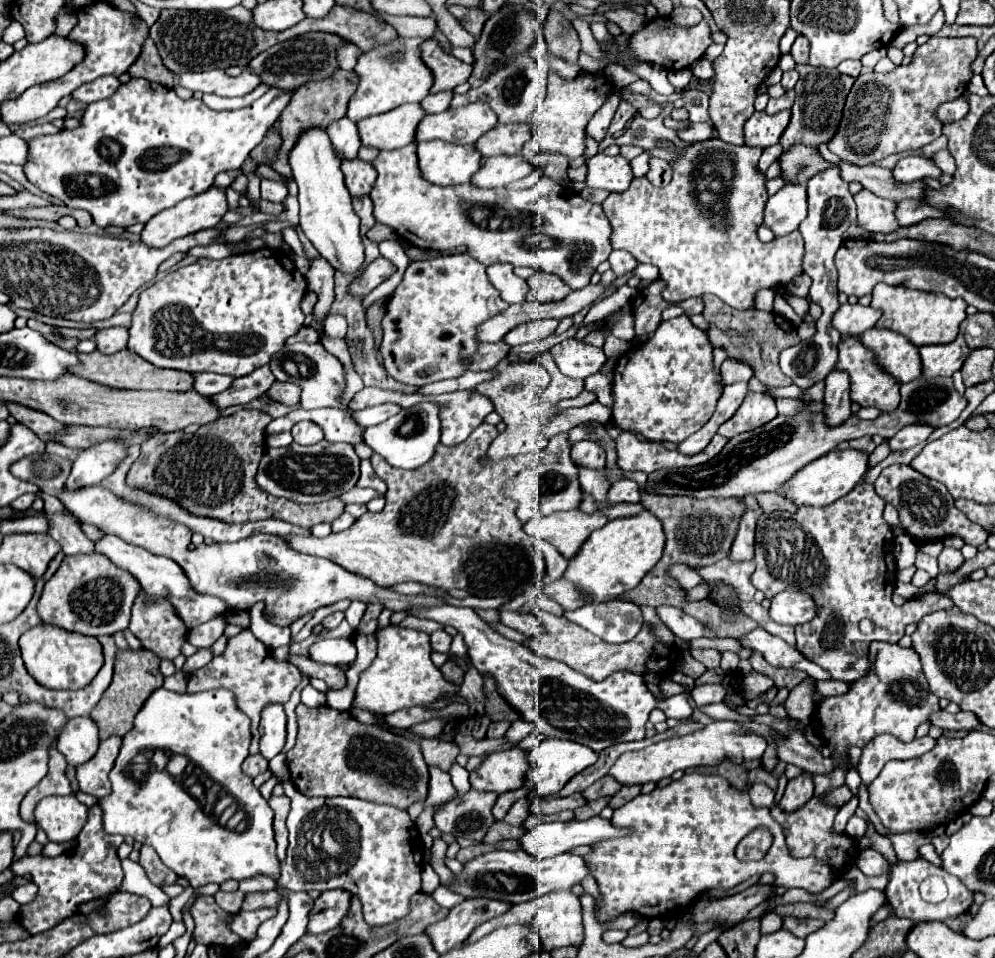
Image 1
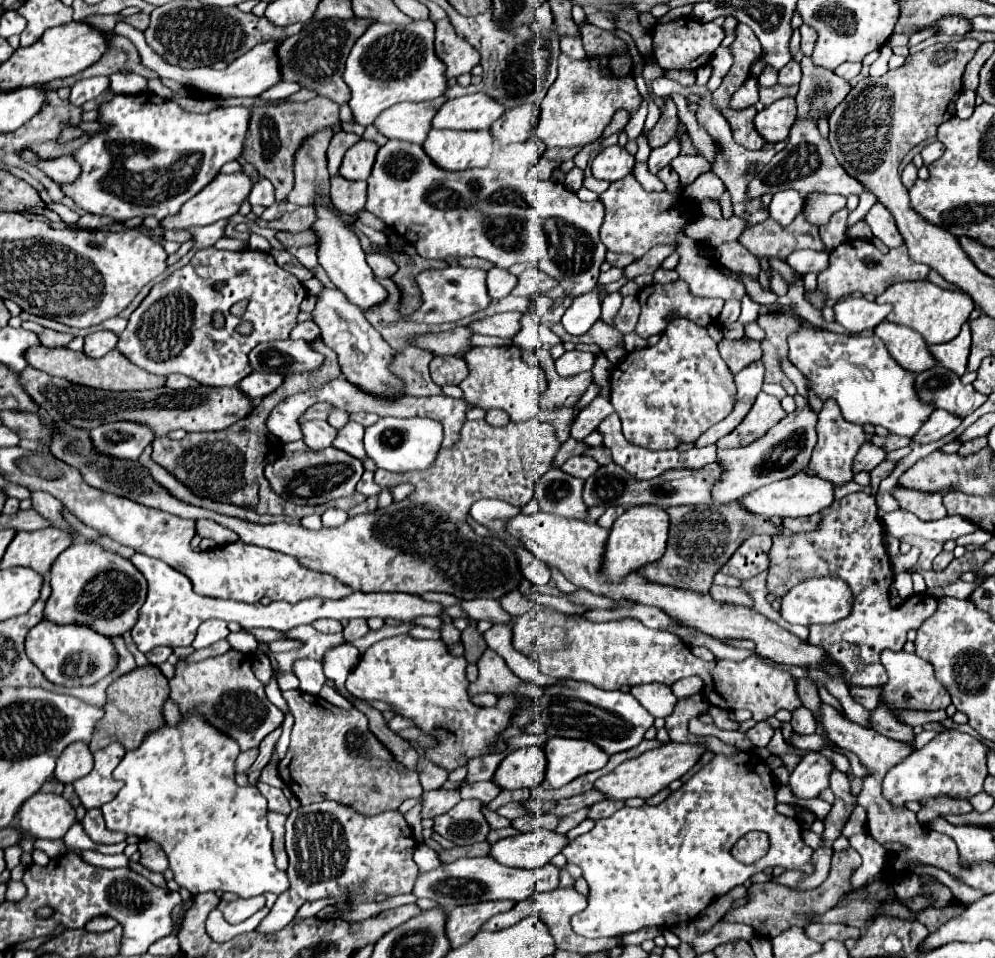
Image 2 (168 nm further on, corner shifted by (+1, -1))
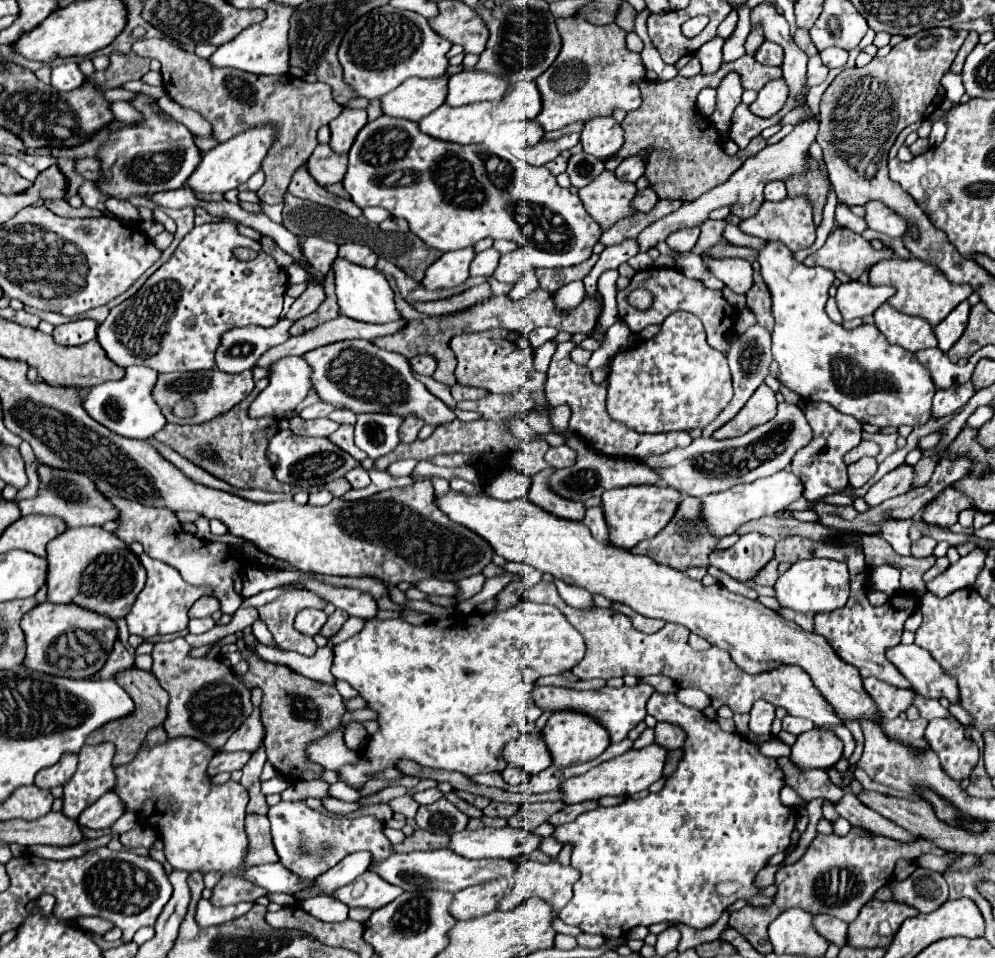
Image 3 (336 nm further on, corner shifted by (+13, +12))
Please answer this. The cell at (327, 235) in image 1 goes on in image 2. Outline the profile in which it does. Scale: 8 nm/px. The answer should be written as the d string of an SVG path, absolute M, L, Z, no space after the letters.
M319 205L315 209L317 209L317 217L319 219L313 223L313 229L315 229L317 237L319 237L319 263L327 271L329 279L333 281L333 285L353 305L357 305L361 311L367 311L369 307L375 307L375 305L383 303L389 297L389 293L385 291L385 287L379 281L375 281L375 275L373 275L371 267L365 261L365 253L361 249L359 237L329 207Z

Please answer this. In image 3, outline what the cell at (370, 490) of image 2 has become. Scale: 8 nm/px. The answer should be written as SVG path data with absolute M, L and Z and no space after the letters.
M361 466L353 468L351 472L347 472L345 478L351 482L353 488L365 488L365 486L369 486L369 474L367 474L367 470L361 468Z

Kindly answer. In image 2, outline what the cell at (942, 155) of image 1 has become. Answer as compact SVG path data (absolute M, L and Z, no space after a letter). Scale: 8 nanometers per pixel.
M933 141L933 143L929 143L929 145L927 145L927 147L921 151L925 165L931 165L931 163L935 163L937 159L941 159L943 151L945 151L943 143L939 143L939 141Z

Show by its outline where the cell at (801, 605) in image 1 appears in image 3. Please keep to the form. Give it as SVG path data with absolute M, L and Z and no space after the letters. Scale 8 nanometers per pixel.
M797 560L791 568L779 576L775 582L775 596L783 608L791 608L795 612L833 612L845 606L849 598L849 572L843 562L837 560Z

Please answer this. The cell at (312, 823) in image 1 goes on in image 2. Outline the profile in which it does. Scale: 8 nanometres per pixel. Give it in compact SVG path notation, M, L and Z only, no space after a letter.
M323 801L323 803L313 803L307 807L299 807L289 813L287 823L285 823L285 851L289 855L289 881L291 887L287 893L279 895L277 903L269 911L269 915L261 921L257 927L259 933L275 933L283 929L299 911L299 907L307 901L323 899L323 897L337 897L341 893L353 891L355 893L355 903L361 901L373 901L377 893L385 895L401 895L401 893L411 893L415 885L415 877L419 873L415 861L413 861L413 849L415 849L415 839L413 833L403 819L399 811L385 811L375 817L361 817L355 809L333 803L333 801Z

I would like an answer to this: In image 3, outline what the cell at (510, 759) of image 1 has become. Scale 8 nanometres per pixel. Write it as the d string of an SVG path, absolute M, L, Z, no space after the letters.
M523 734L517 740L511 740L501 750L501 758L515 768L525 770L527 774L537 774L551 764L549 752L539 734Z

